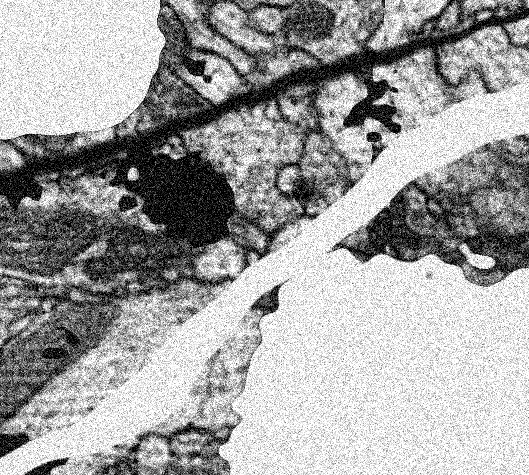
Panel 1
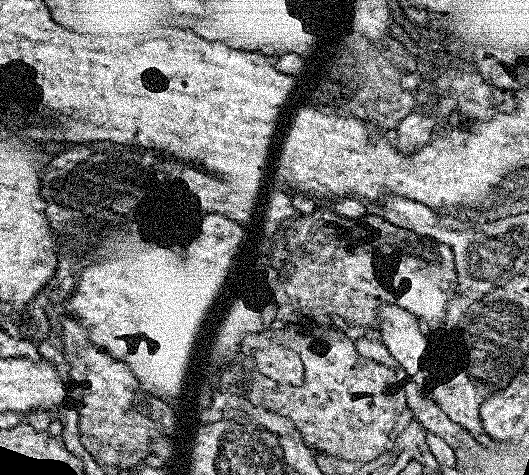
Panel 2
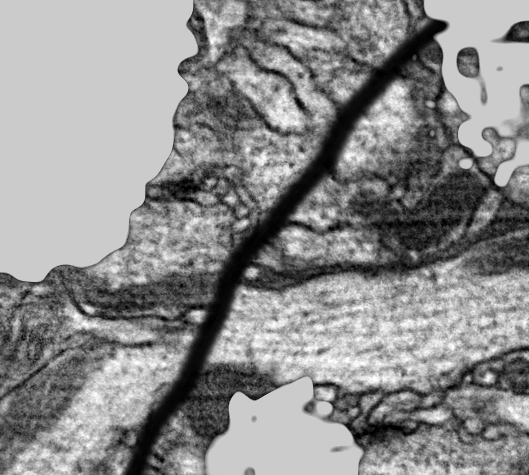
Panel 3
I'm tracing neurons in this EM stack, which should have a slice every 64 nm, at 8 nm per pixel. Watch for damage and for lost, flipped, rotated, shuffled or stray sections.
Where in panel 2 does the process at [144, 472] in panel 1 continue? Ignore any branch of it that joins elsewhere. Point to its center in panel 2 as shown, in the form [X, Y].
[414, 130]

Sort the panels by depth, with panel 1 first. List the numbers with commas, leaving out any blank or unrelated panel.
1, 3, 2

